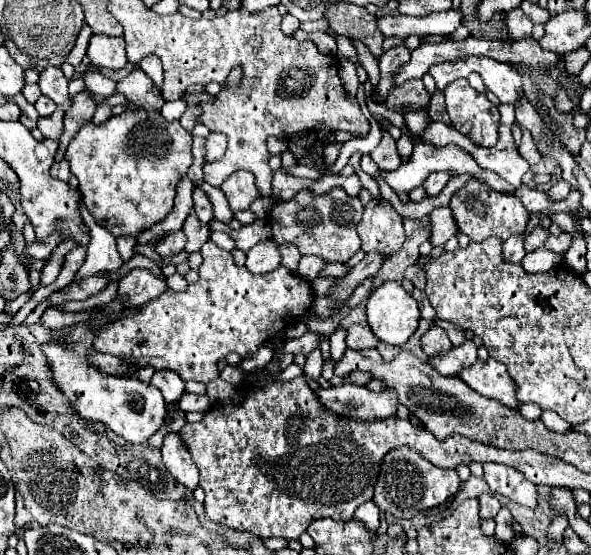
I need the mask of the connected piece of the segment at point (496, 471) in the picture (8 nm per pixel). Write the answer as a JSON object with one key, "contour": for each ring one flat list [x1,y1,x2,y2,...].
{"contour":[[484,463,484,479,492,493,506,495,532,511,538,509,538,487,518,469,502,463]]}

